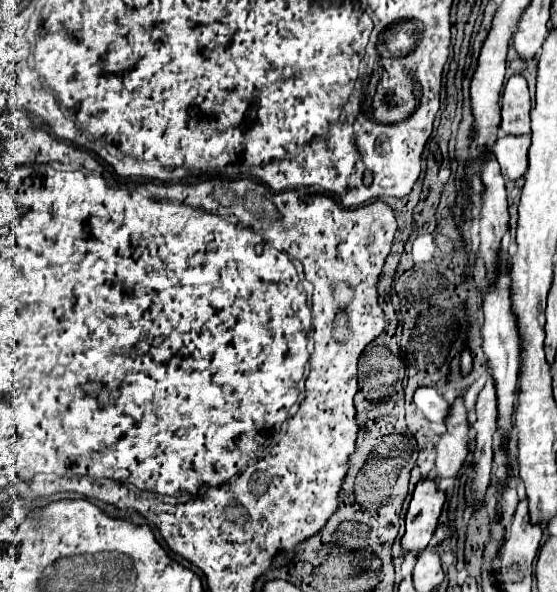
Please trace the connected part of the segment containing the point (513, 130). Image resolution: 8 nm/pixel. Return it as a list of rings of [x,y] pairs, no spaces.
[[[513,75],[503,87],[501,95],[503,107],[501,107],[501,129],[509,135],[521,135],[531,133],[531,97],[527,89],[527,81],[523,75]]]

